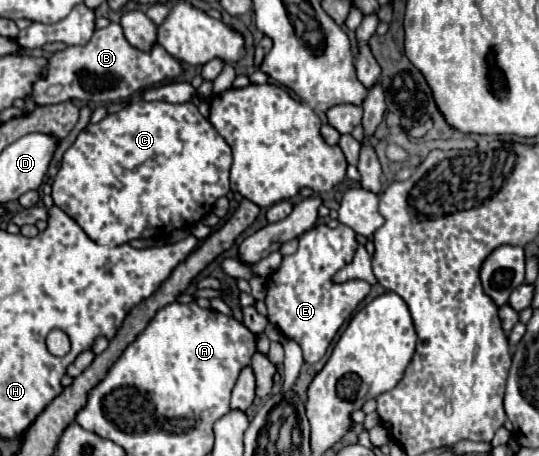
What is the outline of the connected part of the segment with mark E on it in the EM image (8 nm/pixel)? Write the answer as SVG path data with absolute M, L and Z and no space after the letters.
M316 225L300 235L298 251L284 257L282 265L268 277L268 321L302 347L306 363L316 363L322 359L336 331L352 315L358 303L370 293L370 283L360 279L344 283L332 281L340 269L352 263L356 245L356 233L350 227L338 225L336 229L330 229L328 225Z

